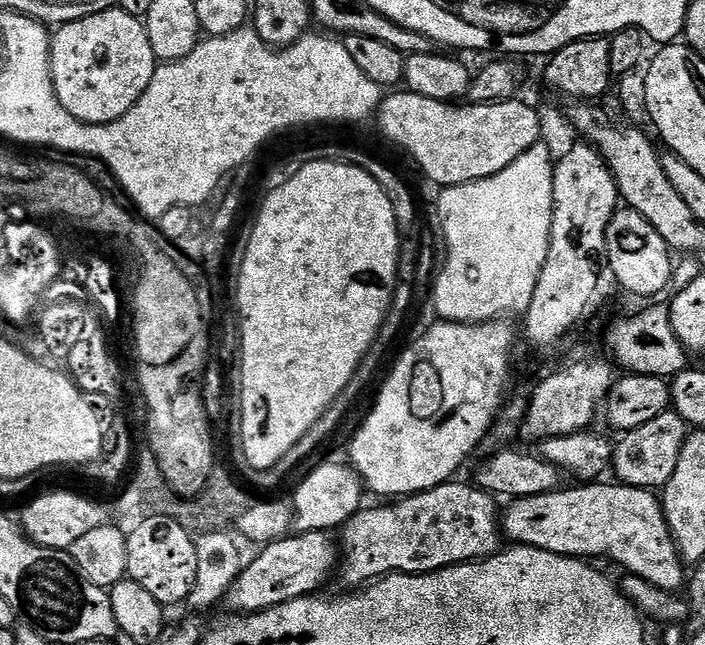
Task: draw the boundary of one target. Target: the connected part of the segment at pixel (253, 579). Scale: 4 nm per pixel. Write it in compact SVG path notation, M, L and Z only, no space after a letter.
M331 531L301 532L289 535L273 544L263 545L260 556L245 563L240 577L228 588L226 604L236 614L265 612L268 608L282 606L291 600L303 600L311 597L328 579L333 579L342 559L342 548Z

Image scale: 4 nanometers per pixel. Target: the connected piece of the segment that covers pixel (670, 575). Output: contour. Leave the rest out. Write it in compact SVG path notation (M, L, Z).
M584 482L580 488L561 487L555 492L513 499L508 509L502 512L502 532L513 545L537 548L559 556L593 558L605 556L624 567L625 573L640 576L646 582L667 592L676 592L686 584L686 565L679 548L672 540L672 532L664 517L664 509L655 491L646 488L631 488L628 484L611 482Z

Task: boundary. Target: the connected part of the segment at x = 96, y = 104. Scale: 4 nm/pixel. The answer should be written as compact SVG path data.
M120 6L59 25L51 37L50 51L58 98L84 124L109 124L122 118L142 98L158 67L145 21L126 14Z

